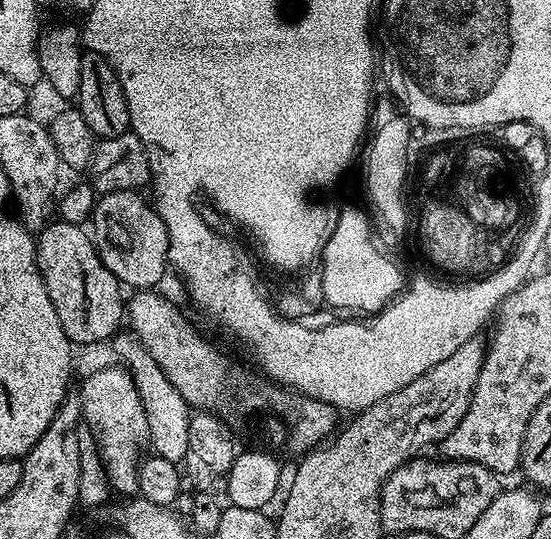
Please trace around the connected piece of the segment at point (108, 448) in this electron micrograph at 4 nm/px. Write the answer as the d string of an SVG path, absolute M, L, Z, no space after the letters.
M123 365L115 366L94 372L88 379L92 387L79 388L78 394L84 410L83 422L92 430L111 490L120 497L132 497L140 489L140 450L145 450L148 442L146 409L142 409L132 372Z

